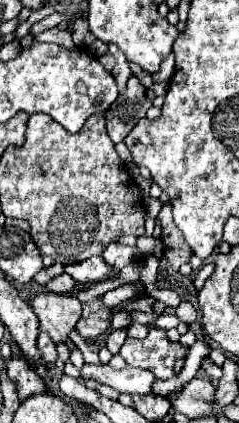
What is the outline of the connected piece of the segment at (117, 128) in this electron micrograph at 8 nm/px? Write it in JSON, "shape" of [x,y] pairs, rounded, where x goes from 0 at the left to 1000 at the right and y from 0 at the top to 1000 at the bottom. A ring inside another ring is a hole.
{"shape":[[[548,180],[531,189],[523,217],[481,236],[464,260],[439,270],[448,274],[448,312],[481,340],[515,336],[523,322],[556,307],[573,284],[607,279],[615,260],[640,251],[640,241],[615,232],[607,208],[590,194]]]}

